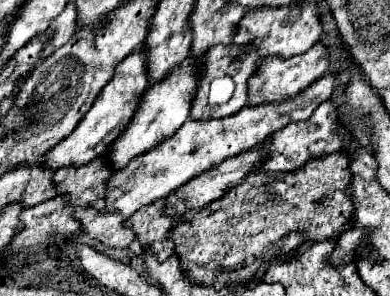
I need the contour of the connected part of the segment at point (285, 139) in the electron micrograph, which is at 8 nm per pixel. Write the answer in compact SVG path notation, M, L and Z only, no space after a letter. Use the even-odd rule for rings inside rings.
M321 102L317 106L317 110L311 114L309 120L293 122L293 124L285 126L283 130L273 132L269 136L269 140L265 140L261 144L261 150L265 152L265 158L261 160L261 164L257 166L255 172L293 172L293 170L301 168L307 160L321 158L325 154L333 154L333 152L341 150L343 142L335 134L335 124L337 122L339 122L339 118L337 118L337 112L335 112L335 104Z

